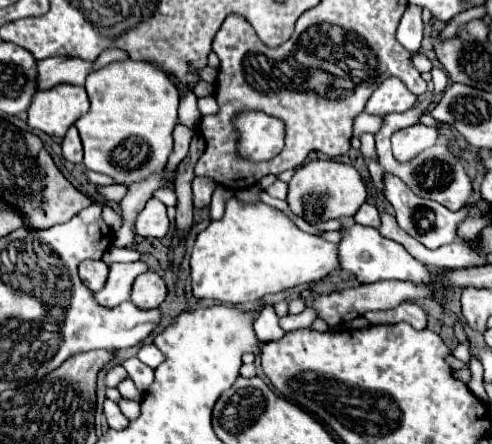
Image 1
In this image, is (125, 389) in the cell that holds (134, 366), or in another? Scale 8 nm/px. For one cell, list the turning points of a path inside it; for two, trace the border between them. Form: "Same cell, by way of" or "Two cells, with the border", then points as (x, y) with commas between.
Two cells, with the border (129, 377), (134, 381), (136, 388), (138, 390), (141, 390), (144, 394)

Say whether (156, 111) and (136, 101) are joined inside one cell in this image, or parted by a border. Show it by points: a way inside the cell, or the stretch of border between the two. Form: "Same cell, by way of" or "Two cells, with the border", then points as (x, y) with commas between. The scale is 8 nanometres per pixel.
Same cell, by way of (145, 108)

